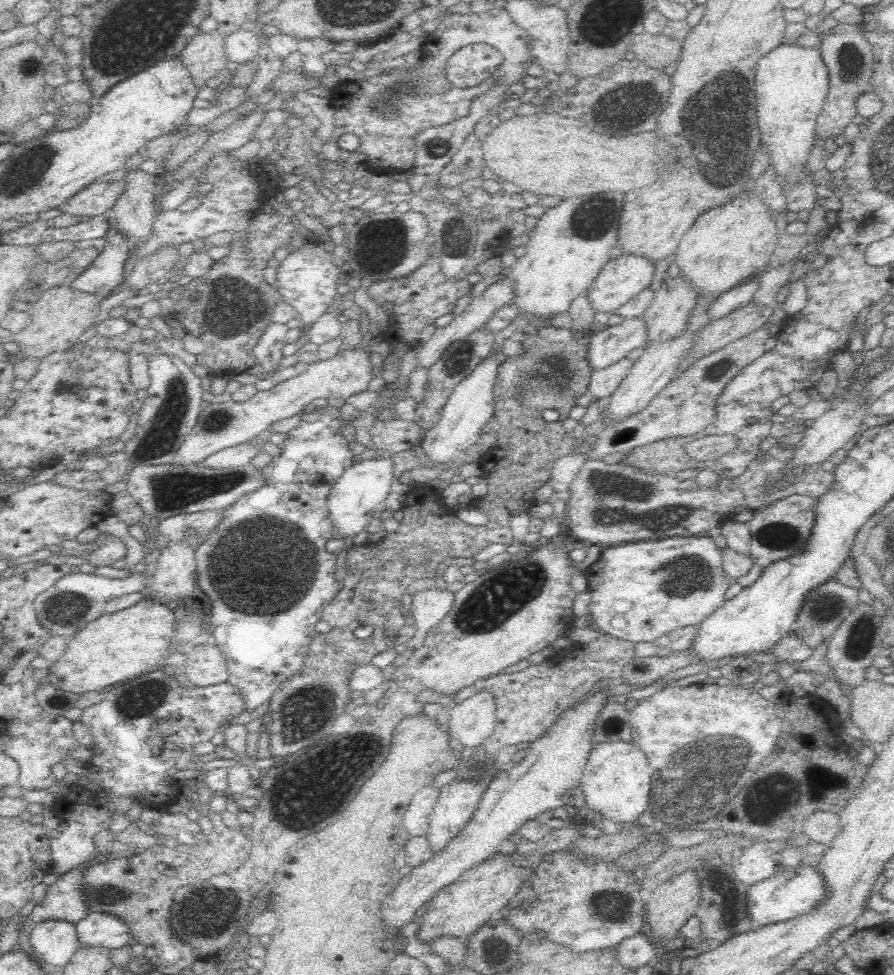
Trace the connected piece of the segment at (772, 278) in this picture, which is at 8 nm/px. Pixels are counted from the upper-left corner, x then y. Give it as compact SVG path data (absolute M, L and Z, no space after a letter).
M788 263L780 265L778 268L769 268L764 275L762 275L758 291L753 297L753 304L756 307L764 307L772 310L780 308L778 303L778 292L787 284L791 273L795 269L795 263Z

